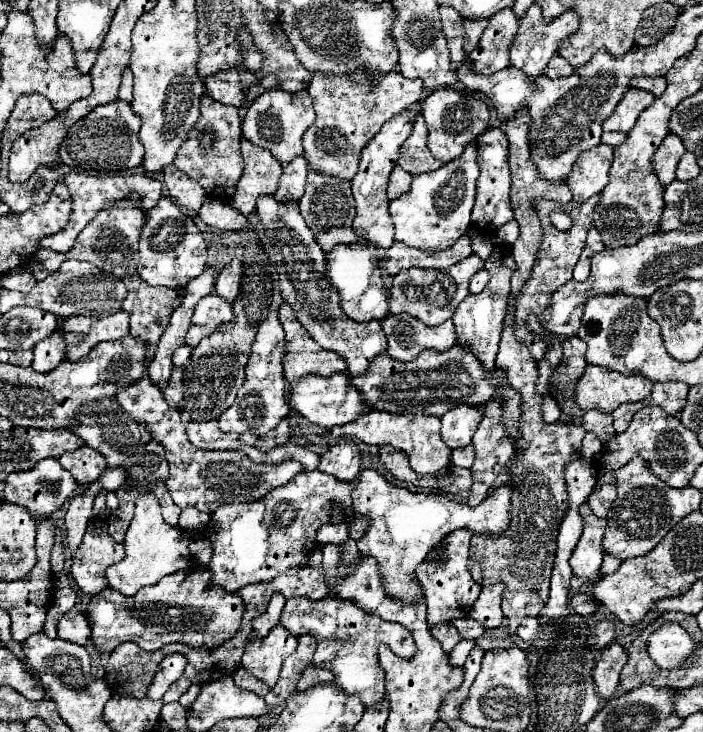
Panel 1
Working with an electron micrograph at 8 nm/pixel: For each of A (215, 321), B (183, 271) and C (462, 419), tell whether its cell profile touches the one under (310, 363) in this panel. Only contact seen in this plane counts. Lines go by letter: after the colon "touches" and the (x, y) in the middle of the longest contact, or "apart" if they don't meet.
A: apart
B: apart
C: apart

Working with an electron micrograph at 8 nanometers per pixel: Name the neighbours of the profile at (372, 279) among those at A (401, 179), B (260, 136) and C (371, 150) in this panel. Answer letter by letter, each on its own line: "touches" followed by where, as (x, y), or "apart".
A: apart
B: apart
C: touches (372, 243)

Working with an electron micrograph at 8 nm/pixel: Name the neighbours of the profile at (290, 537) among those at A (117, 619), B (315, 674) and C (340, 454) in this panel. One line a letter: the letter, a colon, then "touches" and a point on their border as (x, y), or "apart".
A: touches (218, 585)
B: apart
C: touches (336, 477)

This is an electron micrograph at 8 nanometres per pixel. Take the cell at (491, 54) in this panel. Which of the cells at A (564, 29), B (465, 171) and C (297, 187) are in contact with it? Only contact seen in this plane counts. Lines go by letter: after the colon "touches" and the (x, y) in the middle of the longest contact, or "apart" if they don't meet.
A: touches (512, 42)
B: apart
C: apart

